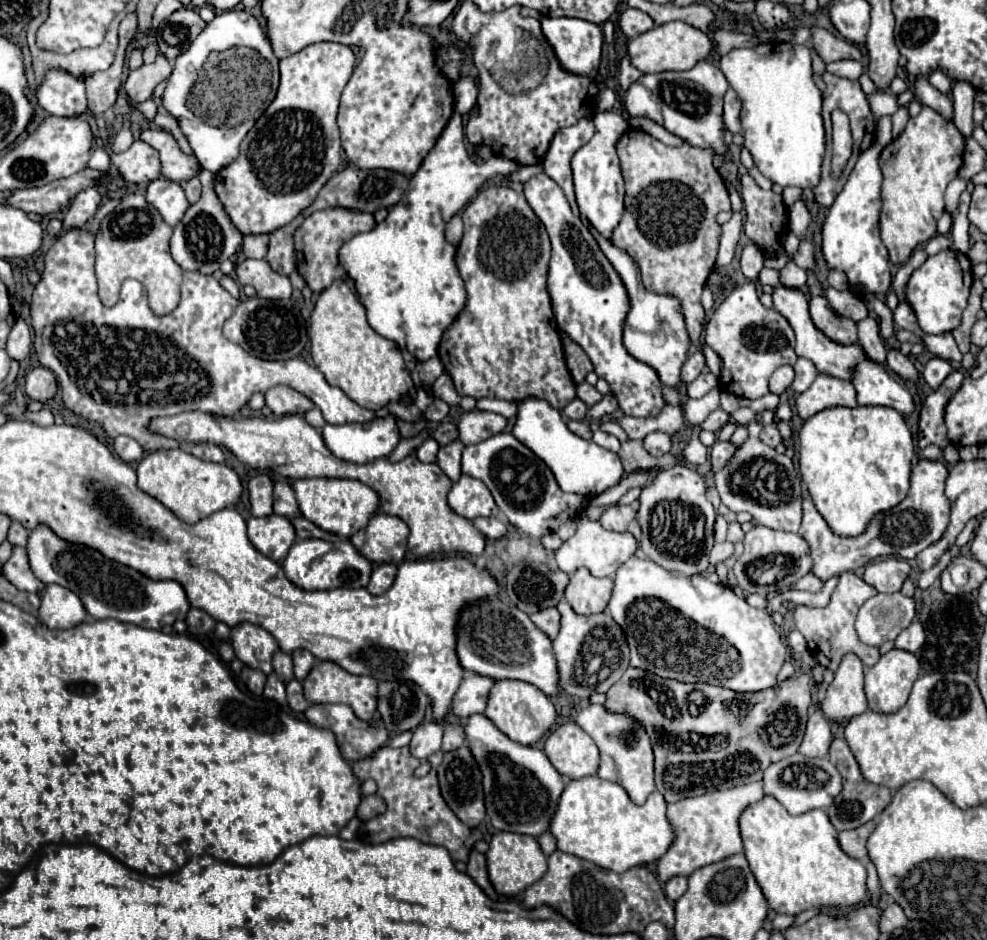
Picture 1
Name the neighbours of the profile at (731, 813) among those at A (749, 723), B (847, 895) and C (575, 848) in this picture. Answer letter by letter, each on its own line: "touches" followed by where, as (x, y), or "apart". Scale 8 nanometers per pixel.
A: touches (714, 790)
B: touches (738, 822)
C: touches (674, 831)

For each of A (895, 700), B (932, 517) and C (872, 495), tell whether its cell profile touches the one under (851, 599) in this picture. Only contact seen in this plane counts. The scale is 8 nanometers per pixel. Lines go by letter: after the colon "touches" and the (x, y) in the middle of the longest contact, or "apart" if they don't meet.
A: touches (875, 663)
B: touches (849, 570)
C: apart

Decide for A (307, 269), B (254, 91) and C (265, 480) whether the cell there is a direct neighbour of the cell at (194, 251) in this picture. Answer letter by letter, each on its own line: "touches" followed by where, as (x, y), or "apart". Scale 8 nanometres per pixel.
A: apart
B: touches (208, 170)
C: apart

